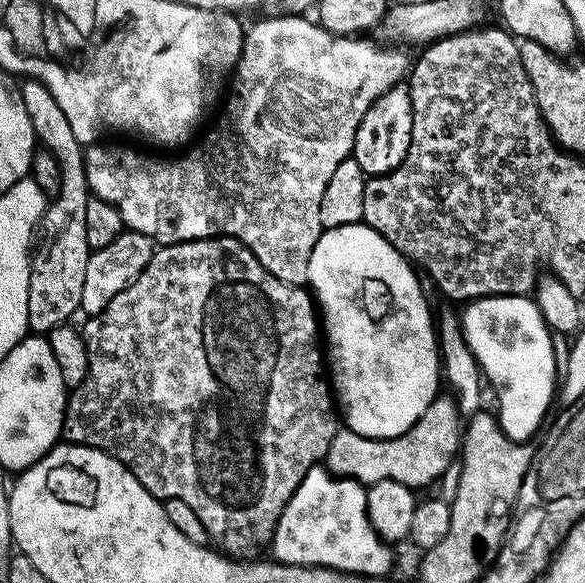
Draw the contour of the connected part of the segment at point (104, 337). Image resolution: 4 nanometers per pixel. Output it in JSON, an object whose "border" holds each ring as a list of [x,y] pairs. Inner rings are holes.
{"border":[[[228,236],[197,238],[194,242],[175,242],[154,249],[153,258],[147,264],[147,268],[143,268],[141,275],[127,288],[123,288],[123,292],[119,292],[119,296],[115,296],[115,300],[111,300],[111,304],[107,304],[107,308],[103,308],[98,314],[86,317],[84,320],[86,321],[85,327],[80,327],[79,333],[84,338],[85,347],[87,348],[87,376],[83,380],[83,384],[72,387],[71,393],[68,395],[65,404],[64,441],[74,446],[90,446],[96,450],[101,450],[105,454],[110,454],[115,460],[122,462],[136,478],[142,480],[153,478],[153,482],[151,481],[152,489],[159,492],[162,499],[181,498],[187,504],[191,504],[191,508],[195,508],[195,516],[199,516],[203,528],[207,528],[214,547],[220,548],[228,557],[234,560],[252,559],[256,555],[253,553],[264,542],[266,545],[272,539],[273,529],[277,526],[277,521],[283,512],[283,508],[289,503],[291,496],[299,488],[303,476],[307,476],[309,469],[318,465],[324,459],[325,453],[331,448],[331,440],[335,440],[339,429],[339,414],[335,409],[335,395],[331,389],[330,379],[327,377],[326,363],[323,361],[323,346],[319,341],[319,314],[315,309],[315,299],[312,293],[304,285],[284,282],[271,272],[267,272],[267,268],[263,268],[259,264],[259,260],[252,252],[235,238]]]}

